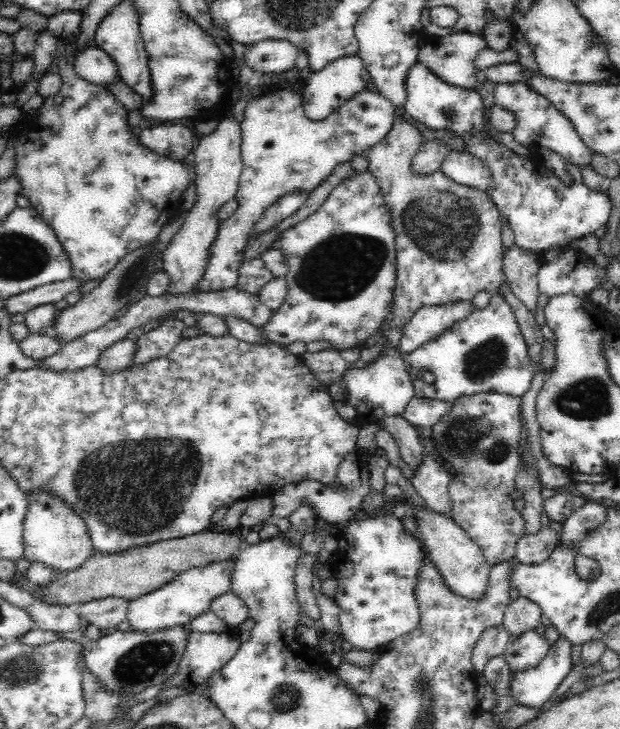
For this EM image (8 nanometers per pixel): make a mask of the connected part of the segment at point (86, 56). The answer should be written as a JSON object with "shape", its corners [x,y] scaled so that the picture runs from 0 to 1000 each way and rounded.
{"shape":[[[148,60],[118,81],[123,102],[145,115],[168,119],[171,125],[194,111],[189,88],[176,74]]]}

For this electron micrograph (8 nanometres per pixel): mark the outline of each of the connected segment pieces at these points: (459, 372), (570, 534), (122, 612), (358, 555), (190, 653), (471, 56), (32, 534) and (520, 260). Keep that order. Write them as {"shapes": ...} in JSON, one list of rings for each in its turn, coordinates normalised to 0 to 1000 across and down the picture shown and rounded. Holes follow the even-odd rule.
{"shapes":[[[[795,402],[781,422],[765,425],[753,438],[735,443],[703,466],[671,477],[652,501],[665,523],[673,525],[669,545],[677,547],[715,549],[729,554],[739,547],[781,538],[840,546],[852,539],[863,516],[863,501],[848,473],[826,421],[813,407]],[[684,512],[690,512],[698,523],[682,523]]],[[[958,687],[942,690],[910,716],[902,743],[910,749],[919,749],[926,741],[939,741],[939,735],[955,730],[974,713],[974,691],[960,691]]],[[[198,820],[169,822],[124,829],[123,838],[163,863],[190,859],[205,849],[208,824]]],[[[611,706],[595,708],[587,713],[569,711],[550,723],[544,735],[545,754],[529,771],[537,793],[545,800],[540,824],[548,835],[547,855],[550,870],[547,878],[560,879],[579,893],[615,894],[634,878],[661,870],[676,855],[679,842],[668,818],[668,801],[674,793],[674,779],[681,768],[677,745],[652,728],[642,711],[613,711]]],[[[303,863],[303,867],[300,867],[300,889],[297,889],[287,916],[284,916],[281,925],[274,925],[265,933],[258,947],[284,942],[294,949],[329,953],[339,960],[334,947],[337,945],[340,927],[350,919],[365,914],[365,909],[369,909],[371,905],[376,905],[389,883],[387,875],[374,878],[368,870],[342,870],[342,867],[316,867]]],[[[735,45],[713,51],[687,51],[689,60],[676,70],[674,82],[715,111],[742,121],[765,122],[768,96],[765,82],[776,69],[787,66],[777,48],[763,45]]],[[[77,676],[44,679],[45,705],[37,727],[39,765],[84,778],[90,785],[129,779],[148,761],[148,742],[139,719],[119,702]]],[[[827,333],[821,339],[810,337],[810,373],[813,374],[815,387],[829,401],[829,406],[850,420],[852,424],[861,427],[865,418],[869,418],[871,406],[868,403],[866,373],[874,359],[869,350],[855,343],[848,343]]]]}

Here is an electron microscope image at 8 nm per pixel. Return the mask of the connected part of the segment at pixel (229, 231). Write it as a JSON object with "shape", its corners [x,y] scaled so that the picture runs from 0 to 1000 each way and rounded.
{"shape":[[[431,125],[424,130],[403,134],[394,150],[394,162],[389,167],[390,189],[389,207],[392,232],[385,246],[384,261],[377,273],[384,278],[381,291],[371,299],[360,302],[348,316],[348,329],[335,343],[335,357],[329,365],[329,376],[319,387],[313,387],[313,399],[352,401],[381,394],[384,390],[385,370],[395,355],[395,340],[400,331],[410,326],[410,309],[418,303],[424,291],[448,274],[448,269],[474,261],[503,263],[515,252],[531,241],[535,232],[552,222],[565,222],[571,211],[587,211],[597,198],[606,198],[623,181],[629,178],[639,147],[619,130],[611,126],[587,125],[573,129],[568,137],[558,139],[545,147],[532,159],[515,166],[500,165],[487,148],[489,128],[471,125]]]}

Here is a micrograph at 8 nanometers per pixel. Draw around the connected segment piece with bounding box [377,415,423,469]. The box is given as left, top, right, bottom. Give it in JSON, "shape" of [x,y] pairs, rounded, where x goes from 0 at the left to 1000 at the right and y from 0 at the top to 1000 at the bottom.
{"shape":[[[650,569],[629,571],[608,580],[611,586],[626,590],[639,605],[645,626],[661,639],[671,643],[682,628],[682,612],[671,599],[668,584],[661,583]]]}

